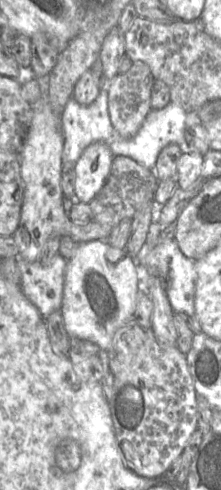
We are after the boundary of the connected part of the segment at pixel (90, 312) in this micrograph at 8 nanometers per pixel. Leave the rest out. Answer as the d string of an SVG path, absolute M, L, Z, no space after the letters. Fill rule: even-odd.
M104 240L79 243L76 254L67 261L61 312L70 338L88 340L108 350L116 332L133 319L136 310L138 275L133 258L124 249L117 249Z

